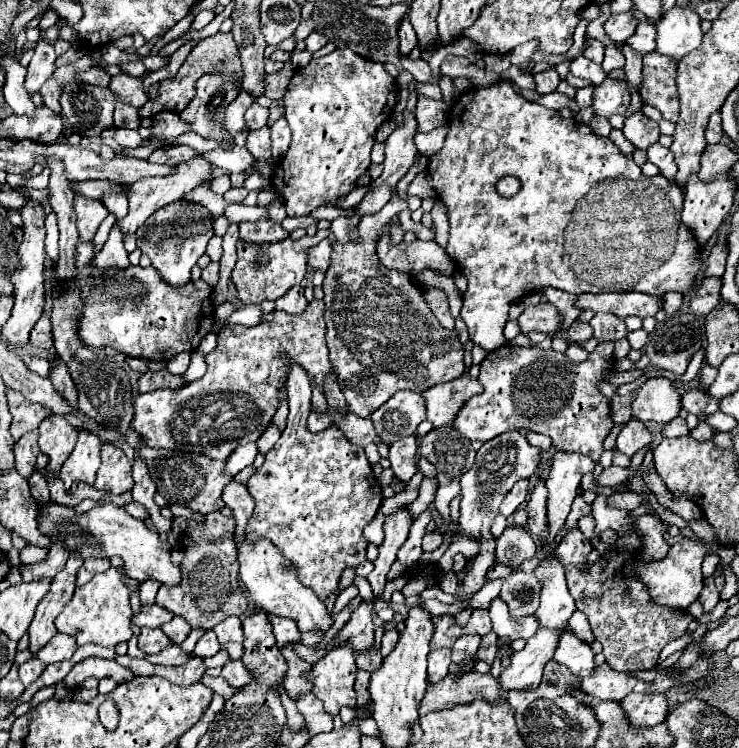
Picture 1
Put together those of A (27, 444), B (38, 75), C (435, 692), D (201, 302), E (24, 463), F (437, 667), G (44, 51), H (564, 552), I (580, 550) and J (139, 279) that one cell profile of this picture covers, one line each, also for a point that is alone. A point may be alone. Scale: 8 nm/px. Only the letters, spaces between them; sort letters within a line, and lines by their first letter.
A E
B G
C
D J
F
H I

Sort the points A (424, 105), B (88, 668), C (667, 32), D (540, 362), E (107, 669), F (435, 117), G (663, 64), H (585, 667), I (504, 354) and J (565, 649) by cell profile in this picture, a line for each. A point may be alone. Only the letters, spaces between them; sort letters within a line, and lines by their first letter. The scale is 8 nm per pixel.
A F
B E
C
D I
G
H J

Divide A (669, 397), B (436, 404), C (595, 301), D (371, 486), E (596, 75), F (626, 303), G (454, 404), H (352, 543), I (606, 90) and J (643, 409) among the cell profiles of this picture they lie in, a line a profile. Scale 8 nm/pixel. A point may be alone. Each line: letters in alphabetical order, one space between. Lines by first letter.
A J
B G
C F
D H
E
I

